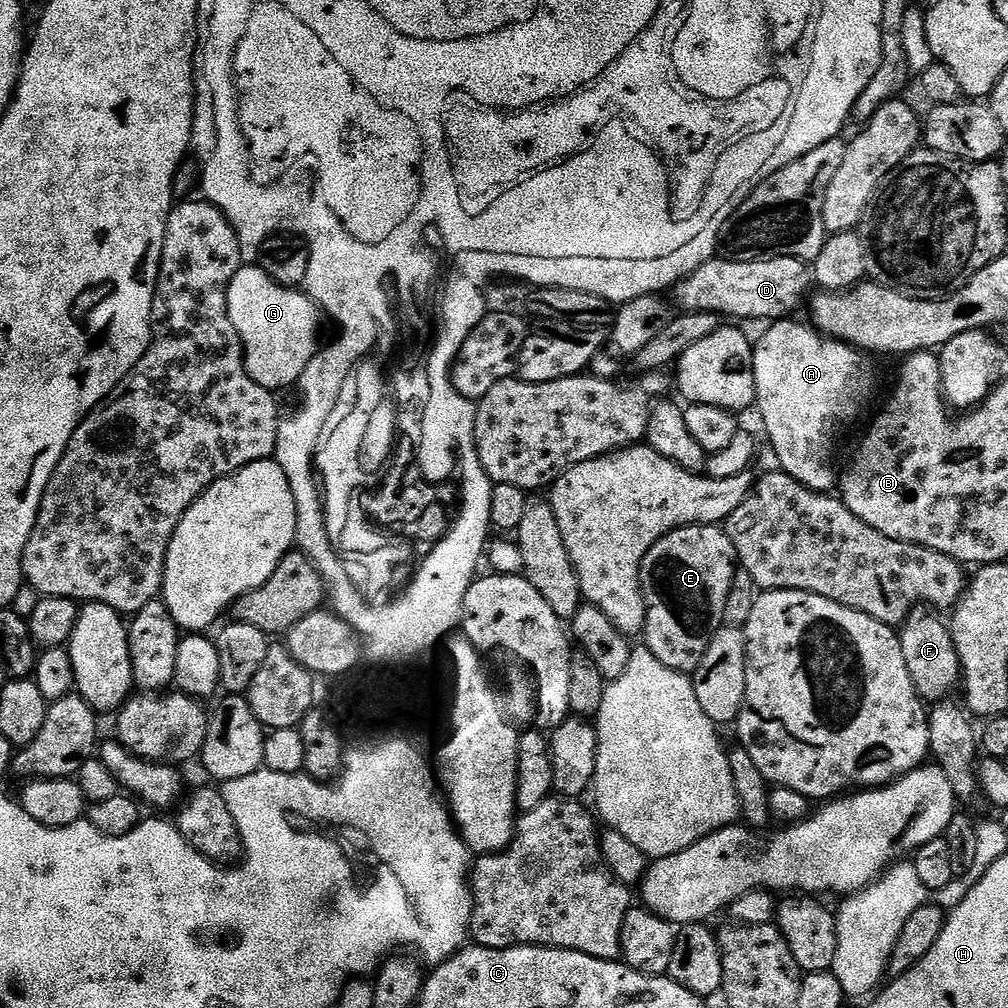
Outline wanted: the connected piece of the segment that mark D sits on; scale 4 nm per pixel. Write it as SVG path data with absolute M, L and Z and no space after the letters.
M723 258L708 260L698 270L684 277L671 289L670 296L681 313L709 312L721 318L733 316L736 320L764 320L775 322L783 320L809 295L808 287L813 287L814 276L809 265L798 258L774 258L754 262L734 262Z

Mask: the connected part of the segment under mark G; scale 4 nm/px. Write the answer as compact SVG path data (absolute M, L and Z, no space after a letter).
M241 266L228 287L228 313L244 344L244 365L254 383L269 390L288 388L291 384L293 387L318 351L316 339L320 336L322 312L316 301L295 287L274 282L258 266Z

